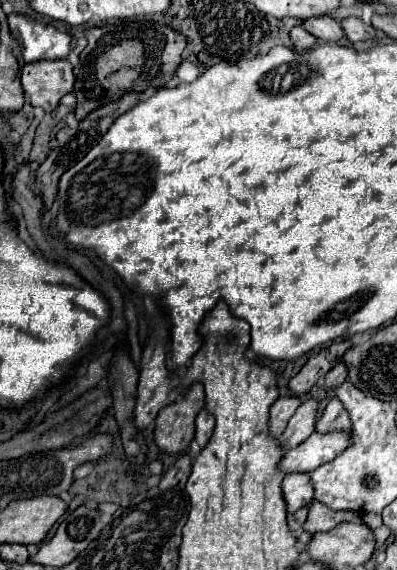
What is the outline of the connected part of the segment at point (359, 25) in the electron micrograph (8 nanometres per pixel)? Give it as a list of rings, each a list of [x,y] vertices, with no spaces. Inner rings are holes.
[[[347,17],[341,21],[341,27],[345,31],[345,35],[349,37],[351,43],[363,41],[363,39],[371,39],[375,35],[373,25],[365,25],[359,17]]]

